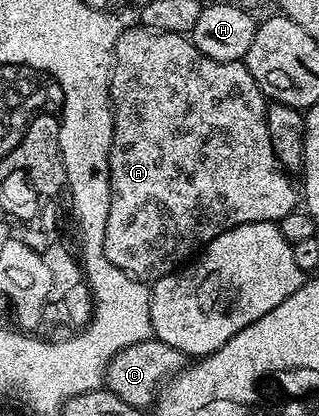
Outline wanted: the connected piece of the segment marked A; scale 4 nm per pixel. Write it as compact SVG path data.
M142 24L128 25L117 36L115 45L115 64L111 68L111 105L115 116L115 131L109 152L109 168L111 169L111 203L109 216L105 220L105 256L113 264L126 270L136 282L154 284L158 278L173 274L192 256L212 242L221 232L234 226L255 222L274 222L278 224L282 218L296 209L297 186L286 170L280 166L273 152L273 144L269 144L269 128L267 127L268 103L259 91L259 86L247 70L243 62L218 62L209 60L191 43L190 37L182 34L166 34L160 30L148 30Z

